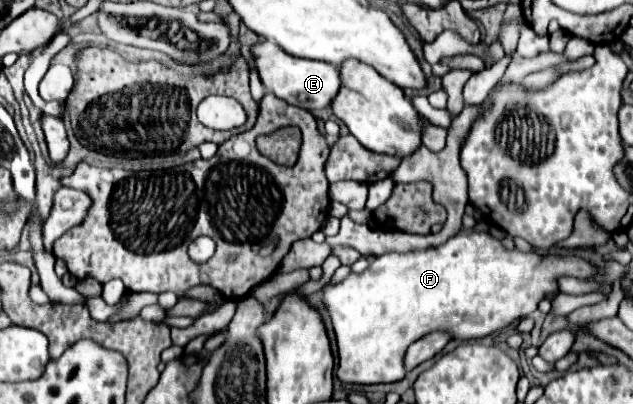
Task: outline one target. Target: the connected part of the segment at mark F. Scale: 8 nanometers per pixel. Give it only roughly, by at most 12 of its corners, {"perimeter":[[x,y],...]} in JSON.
{"perimeter":[[465,230],[323,288],[337,378],[405,378],[433,330],[529,316],[579,258]]}

